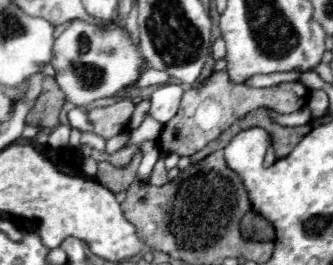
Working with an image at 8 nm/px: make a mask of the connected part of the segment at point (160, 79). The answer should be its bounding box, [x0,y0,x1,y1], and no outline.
[136,70,170,88]

